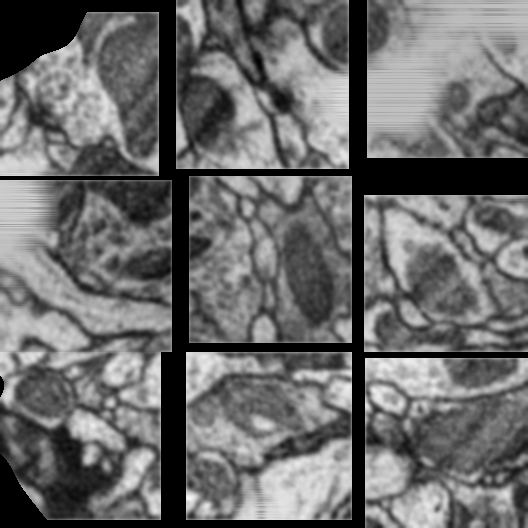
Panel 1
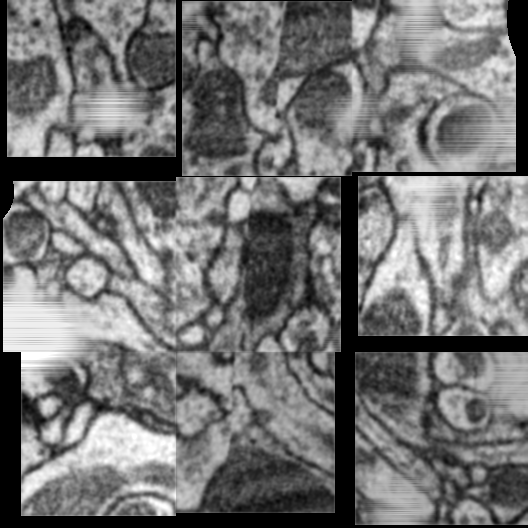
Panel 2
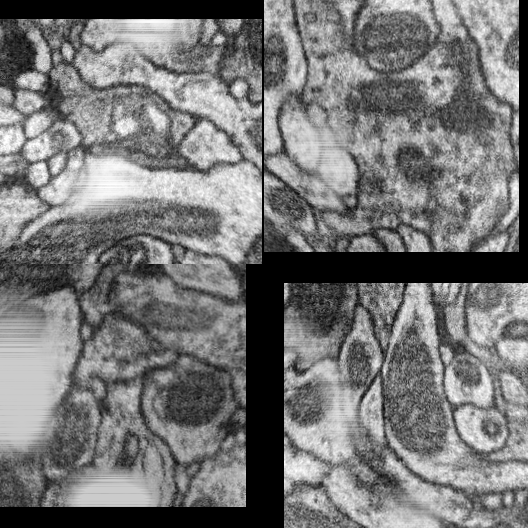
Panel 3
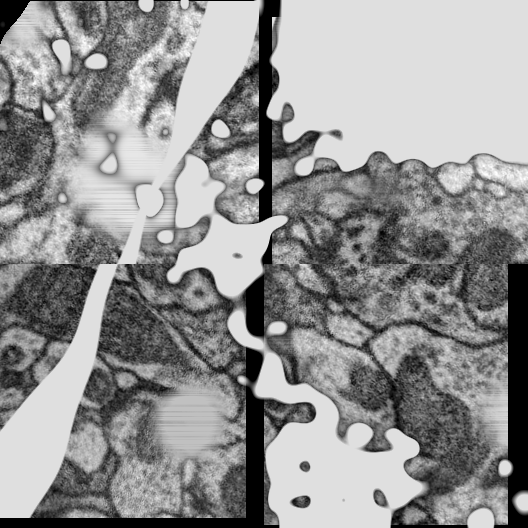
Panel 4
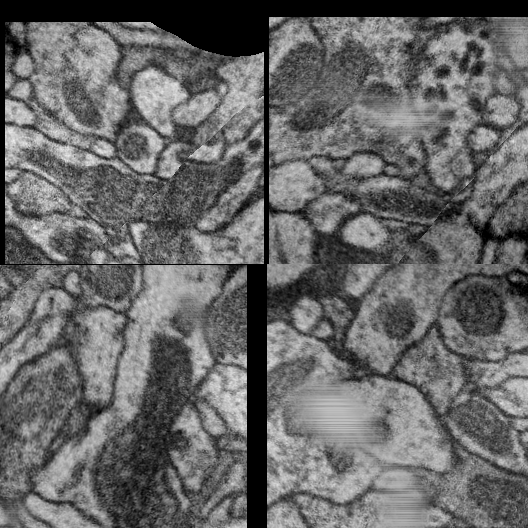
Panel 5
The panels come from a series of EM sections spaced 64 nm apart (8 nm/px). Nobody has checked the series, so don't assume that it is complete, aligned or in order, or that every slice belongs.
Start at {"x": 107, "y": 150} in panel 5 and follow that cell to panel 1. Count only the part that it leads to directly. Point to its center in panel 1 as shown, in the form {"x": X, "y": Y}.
{"x": 460, "y": 236}

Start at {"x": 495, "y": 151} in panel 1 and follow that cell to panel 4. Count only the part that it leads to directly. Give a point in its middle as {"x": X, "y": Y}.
{"x": 9, "y": 397}

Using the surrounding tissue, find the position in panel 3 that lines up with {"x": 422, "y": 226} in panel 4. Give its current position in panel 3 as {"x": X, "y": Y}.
{"x": 398, "y": 177}

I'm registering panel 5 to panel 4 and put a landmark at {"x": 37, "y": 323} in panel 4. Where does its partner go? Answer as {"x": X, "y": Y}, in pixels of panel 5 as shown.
{"x": 192, "y": 170}

